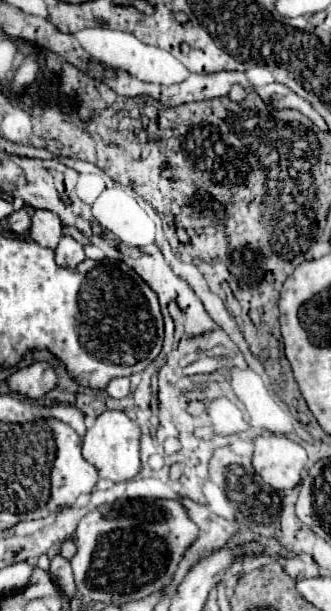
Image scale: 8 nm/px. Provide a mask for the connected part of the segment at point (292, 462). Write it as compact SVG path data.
M265 432L255 438L253 468L275 490L295 488L301 482L305 462L305 448L287 436Z

